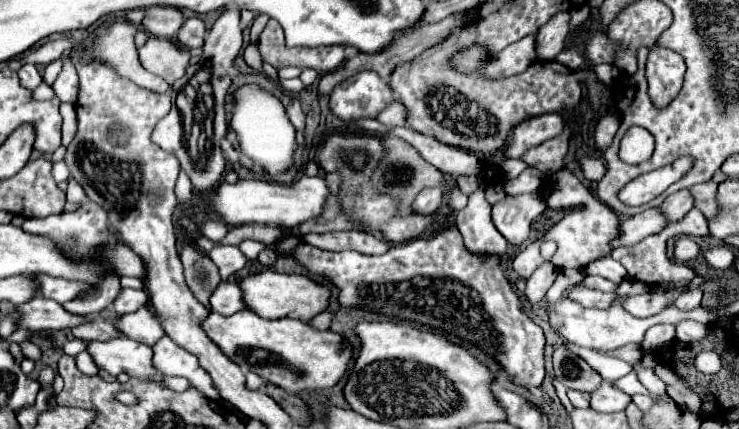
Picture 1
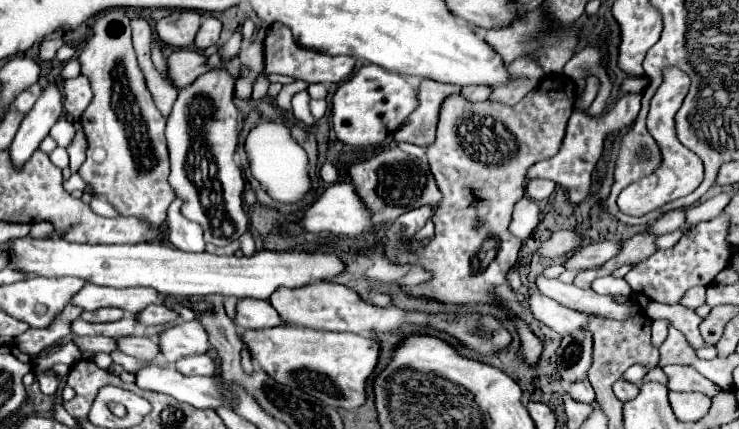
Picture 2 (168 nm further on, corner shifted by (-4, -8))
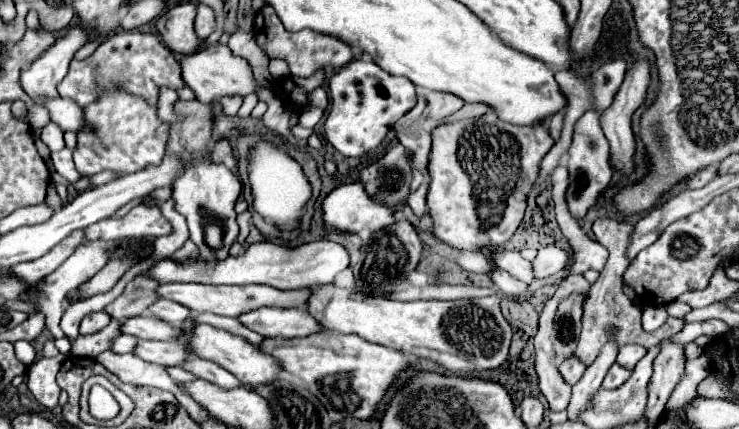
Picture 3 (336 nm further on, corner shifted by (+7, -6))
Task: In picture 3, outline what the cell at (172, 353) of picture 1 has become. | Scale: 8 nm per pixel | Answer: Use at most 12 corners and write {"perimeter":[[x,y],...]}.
{"perimeter":[[194,356],[184,364],[194,376],[232,390],[240,380],[220,364]]}

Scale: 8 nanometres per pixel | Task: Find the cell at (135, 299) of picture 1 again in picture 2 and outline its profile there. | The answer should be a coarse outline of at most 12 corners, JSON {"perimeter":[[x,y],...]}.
{"perimeter":[[163,304],[135,314],[139,324],[173,324],[179,316]]}

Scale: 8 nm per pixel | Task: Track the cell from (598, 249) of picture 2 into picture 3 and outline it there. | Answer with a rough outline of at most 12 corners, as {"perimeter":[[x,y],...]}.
{"perimeter":[[556,246],[540,248],[532,260],[536,278],[546,278],[564,266],[570,256]]}

